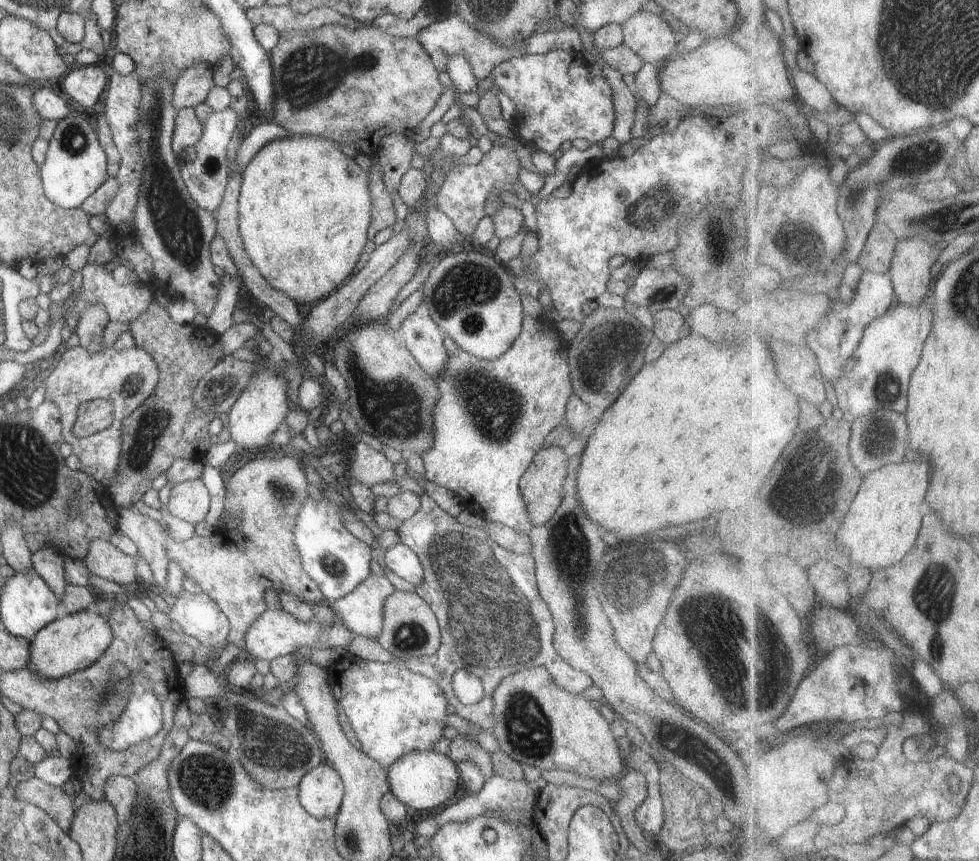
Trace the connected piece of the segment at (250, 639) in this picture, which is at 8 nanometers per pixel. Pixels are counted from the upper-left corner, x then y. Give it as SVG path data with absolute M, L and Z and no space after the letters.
M318 603L314 606L313 618L307 623L298 620L284 610L266 609L260 617L250 624L244 637L243 654L253 659L266 659L268 661L275 658L291 655L294 651L304 651L307 655L311 650L325 648L342 648L355 637L350 632L341 618L326 603Z

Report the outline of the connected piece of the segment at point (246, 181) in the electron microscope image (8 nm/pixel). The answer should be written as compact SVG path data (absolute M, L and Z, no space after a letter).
M315 134L290 135L286 138L271 140L251 158L246 170L244 170L244 174L241 176L239 192L239 231L243 245L253 265L256 266L265 280L269 282L269 285L284 293L299 306L304 304L304 302L319 302L325 299L329 294L334 293L334 290L341 287L355 270L354 267L369 239L367 237L367 230L371 223L372 205L367 175L354 161L354 158L348 157L342 151L340 145Z

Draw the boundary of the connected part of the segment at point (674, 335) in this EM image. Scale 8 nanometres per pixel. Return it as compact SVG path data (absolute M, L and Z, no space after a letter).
M664 308L653 314L653 333L668 348L674 342L692 333L690 326L678 310Z

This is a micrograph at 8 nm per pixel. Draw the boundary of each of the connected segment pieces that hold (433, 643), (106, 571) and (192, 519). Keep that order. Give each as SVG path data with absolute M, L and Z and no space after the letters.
M395 589L384 601L383 625L376 639L395 658L407 661L409 658L432 656L440 648L441 630L435 612L417 592Z
M94 539L89 542L86 556L83 558L90 574L96 574L104 580L112 580L125 588L136 588L139 578L136 575L137 558L124 554L109 541Z
M188 479L171 488L167 518L179 518L200 528L209 512L211 496L200 479Z

